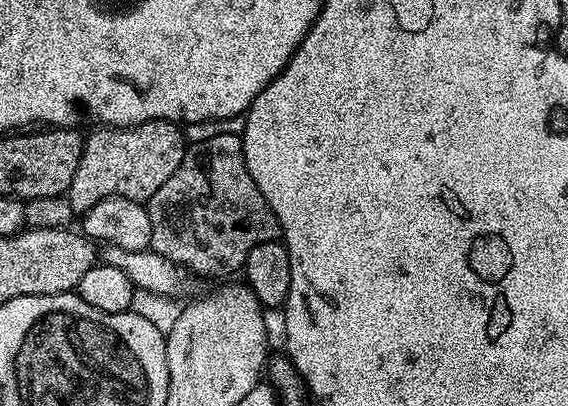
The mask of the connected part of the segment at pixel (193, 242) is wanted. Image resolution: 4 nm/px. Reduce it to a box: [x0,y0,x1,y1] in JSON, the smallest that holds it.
[145,134,281,278]

